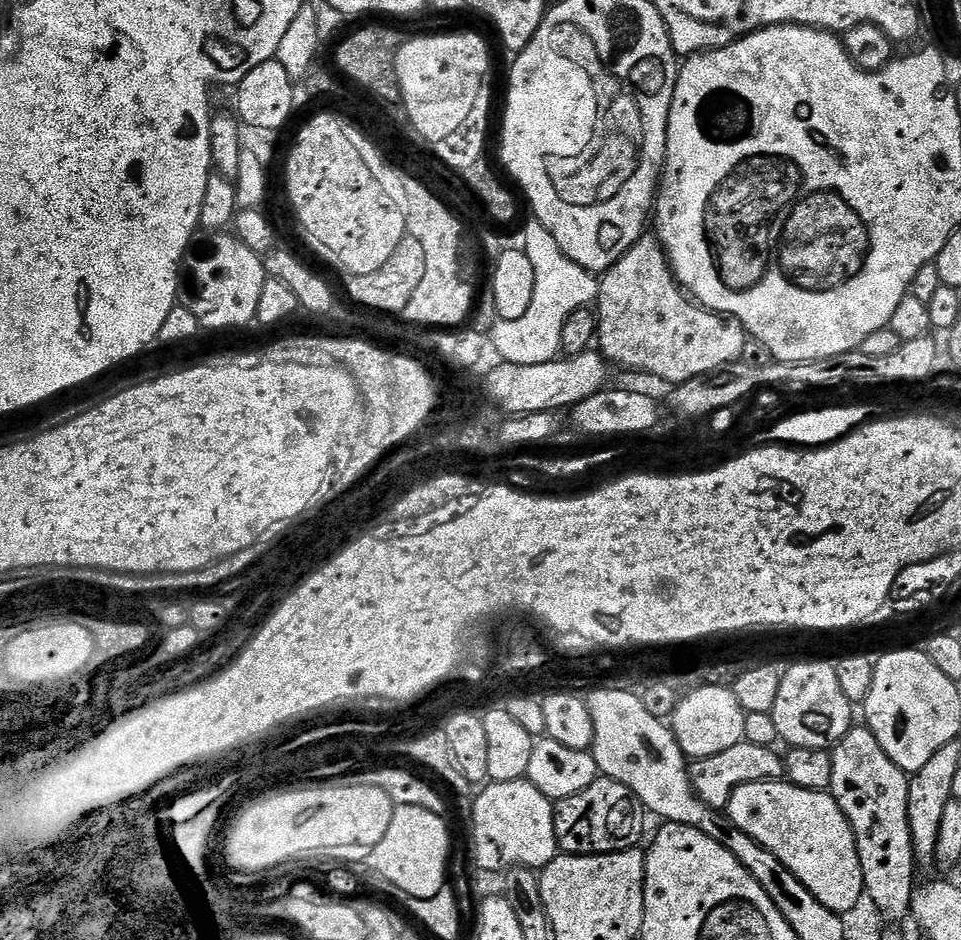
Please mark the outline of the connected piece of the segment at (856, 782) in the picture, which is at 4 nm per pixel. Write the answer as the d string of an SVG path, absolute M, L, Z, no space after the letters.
M867 726L851 728L830 753L833 762L830 794L852 827L864 871L864 891L889 921L907 917L912 910L912 879L918 873L908 817L909 773L890 762L886 750L878 746L878 738Z

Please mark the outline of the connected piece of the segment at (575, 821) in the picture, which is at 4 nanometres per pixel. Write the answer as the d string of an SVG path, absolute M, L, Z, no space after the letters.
M601 776L586 790L557 801L554 810L557 847L572 856L600 856L637 847L648 819L644 804L628 786Z

